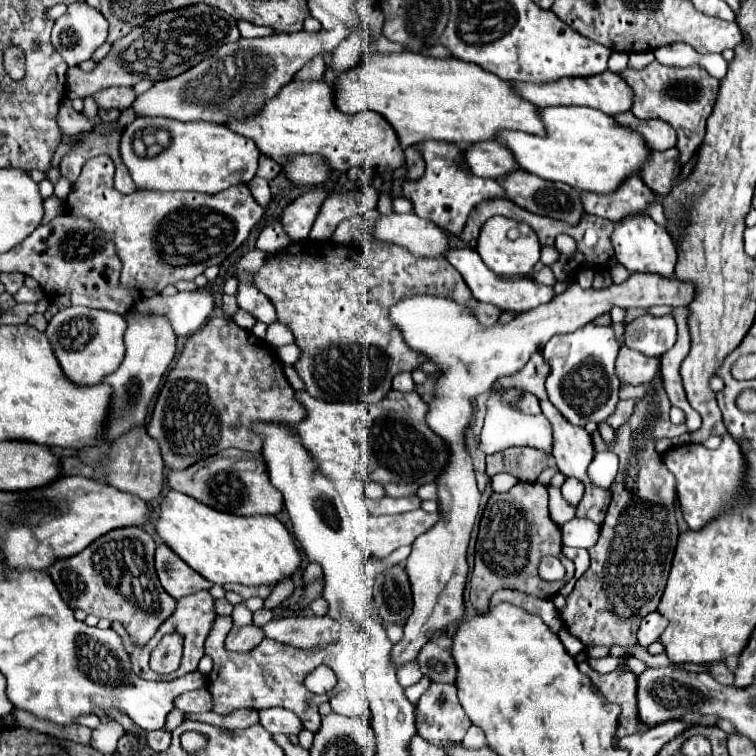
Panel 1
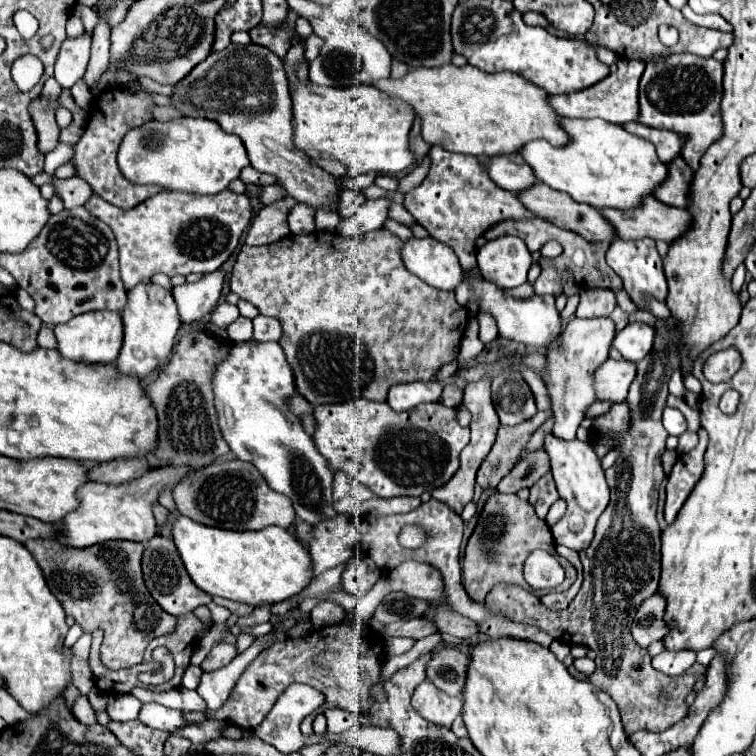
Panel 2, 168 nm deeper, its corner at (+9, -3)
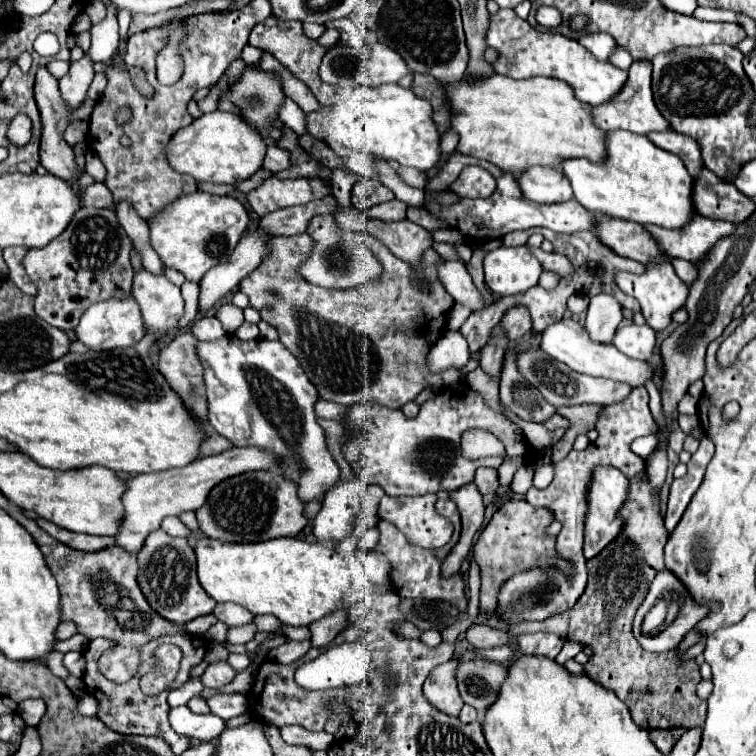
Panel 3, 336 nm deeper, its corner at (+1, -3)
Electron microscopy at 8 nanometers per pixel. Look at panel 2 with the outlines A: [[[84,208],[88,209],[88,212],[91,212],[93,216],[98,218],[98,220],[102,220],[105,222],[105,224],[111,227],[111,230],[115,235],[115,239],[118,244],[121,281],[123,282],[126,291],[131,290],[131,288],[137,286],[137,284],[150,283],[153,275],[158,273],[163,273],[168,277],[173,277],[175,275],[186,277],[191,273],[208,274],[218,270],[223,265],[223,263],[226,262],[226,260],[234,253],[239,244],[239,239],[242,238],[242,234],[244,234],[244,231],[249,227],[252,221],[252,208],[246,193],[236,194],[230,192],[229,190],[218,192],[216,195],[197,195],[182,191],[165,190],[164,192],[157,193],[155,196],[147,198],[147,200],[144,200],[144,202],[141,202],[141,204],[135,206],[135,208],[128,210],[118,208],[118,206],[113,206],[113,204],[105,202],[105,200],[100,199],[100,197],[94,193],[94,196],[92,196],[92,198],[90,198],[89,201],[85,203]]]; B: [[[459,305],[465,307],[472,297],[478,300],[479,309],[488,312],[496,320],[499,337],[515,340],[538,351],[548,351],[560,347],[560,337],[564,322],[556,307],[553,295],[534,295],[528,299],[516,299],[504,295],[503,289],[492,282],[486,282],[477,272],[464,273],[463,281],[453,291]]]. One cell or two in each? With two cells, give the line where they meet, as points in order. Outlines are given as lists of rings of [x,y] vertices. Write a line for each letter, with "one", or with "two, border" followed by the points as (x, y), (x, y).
A: one
B: one

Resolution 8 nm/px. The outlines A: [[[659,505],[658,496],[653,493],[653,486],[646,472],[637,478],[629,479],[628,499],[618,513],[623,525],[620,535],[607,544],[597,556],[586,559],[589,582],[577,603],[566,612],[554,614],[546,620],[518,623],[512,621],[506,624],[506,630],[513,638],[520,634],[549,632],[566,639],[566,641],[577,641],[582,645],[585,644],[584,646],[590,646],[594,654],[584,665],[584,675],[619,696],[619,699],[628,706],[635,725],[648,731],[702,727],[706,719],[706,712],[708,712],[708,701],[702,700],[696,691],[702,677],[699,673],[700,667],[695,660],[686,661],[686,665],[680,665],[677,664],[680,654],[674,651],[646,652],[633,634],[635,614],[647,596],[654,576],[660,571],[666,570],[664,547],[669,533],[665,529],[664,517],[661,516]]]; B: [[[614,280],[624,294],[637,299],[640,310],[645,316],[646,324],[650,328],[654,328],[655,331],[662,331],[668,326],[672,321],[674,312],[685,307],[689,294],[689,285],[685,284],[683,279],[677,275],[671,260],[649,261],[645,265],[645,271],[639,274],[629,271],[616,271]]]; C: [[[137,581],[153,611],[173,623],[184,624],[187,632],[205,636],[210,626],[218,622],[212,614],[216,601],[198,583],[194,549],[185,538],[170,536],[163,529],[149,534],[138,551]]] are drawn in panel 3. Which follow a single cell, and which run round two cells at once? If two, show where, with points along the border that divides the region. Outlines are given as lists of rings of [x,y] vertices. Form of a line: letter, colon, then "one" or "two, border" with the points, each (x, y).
A: one
B: one
C: two, border (211, 613), (199, 615), (184, 624)

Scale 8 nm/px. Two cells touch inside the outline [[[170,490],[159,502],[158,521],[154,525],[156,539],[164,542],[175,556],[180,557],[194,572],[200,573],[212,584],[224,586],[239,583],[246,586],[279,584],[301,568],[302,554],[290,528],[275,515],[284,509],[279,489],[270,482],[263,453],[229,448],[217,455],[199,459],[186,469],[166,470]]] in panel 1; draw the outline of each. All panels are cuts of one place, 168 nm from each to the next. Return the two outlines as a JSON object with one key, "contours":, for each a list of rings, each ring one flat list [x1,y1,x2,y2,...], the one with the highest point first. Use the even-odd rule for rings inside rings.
{"contours":[[[229,448,217,455,199,459,186,469,166,470,168,486,175,491,186,493,209,507,226,513,250,516,277,515,284,509,284,500,279,489,270,482,263,453]],[[171,488,158,502,160,517,154,525,156,539,164,542,175,556,212,584,276,586,301,568,302,554,292,531,275,515,226,513]]]}

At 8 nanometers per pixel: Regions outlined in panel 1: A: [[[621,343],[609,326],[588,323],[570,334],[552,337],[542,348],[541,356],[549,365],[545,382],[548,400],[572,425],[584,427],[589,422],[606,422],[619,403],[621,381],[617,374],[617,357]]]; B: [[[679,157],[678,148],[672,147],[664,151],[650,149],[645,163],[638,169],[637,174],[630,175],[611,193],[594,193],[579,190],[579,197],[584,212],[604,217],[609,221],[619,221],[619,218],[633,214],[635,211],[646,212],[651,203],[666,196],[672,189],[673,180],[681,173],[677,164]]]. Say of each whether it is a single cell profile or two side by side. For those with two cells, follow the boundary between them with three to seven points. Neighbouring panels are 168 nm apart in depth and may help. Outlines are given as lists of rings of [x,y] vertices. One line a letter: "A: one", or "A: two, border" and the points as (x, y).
A: one
B: two, border (637, 173), (637, 176), (658, 198)

